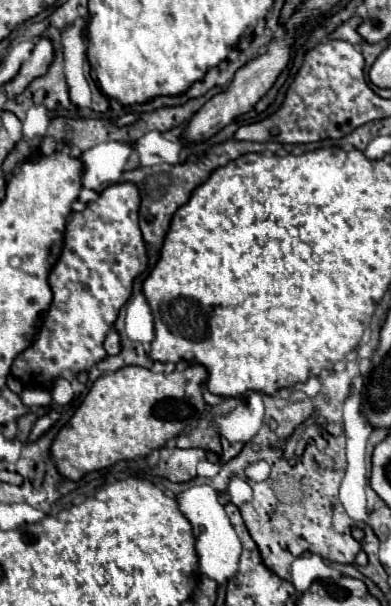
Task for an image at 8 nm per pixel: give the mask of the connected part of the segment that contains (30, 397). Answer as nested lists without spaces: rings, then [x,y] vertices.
[[[25,389],[21,393],[21,401],[27,407],[49,407],[53,403],[51,393],[45,391],[45,389]]]

